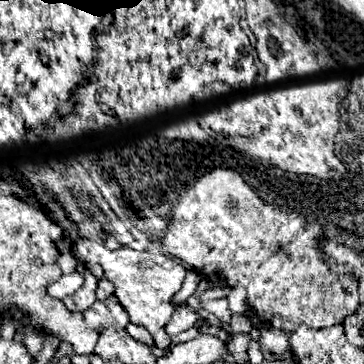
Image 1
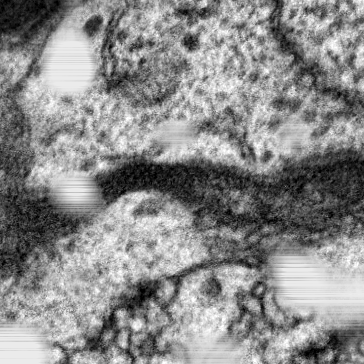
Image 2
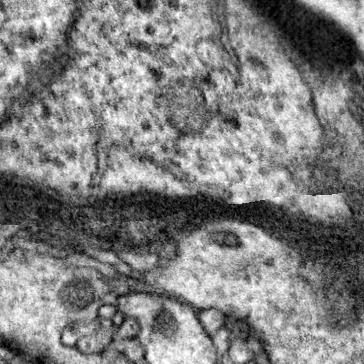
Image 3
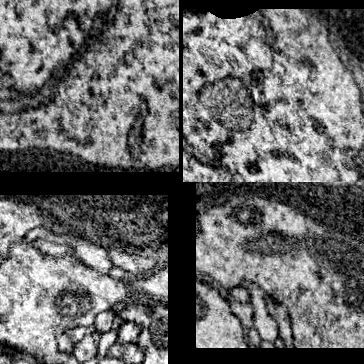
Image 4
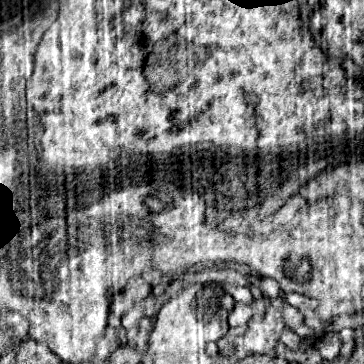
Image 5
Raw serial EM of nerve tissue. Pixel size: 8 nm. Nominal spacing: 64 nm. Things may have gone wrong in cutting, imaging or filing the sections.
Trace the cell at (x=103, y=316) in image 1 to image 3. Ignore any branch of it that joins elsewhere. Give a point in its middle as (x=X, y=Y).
(x=130, y=349)

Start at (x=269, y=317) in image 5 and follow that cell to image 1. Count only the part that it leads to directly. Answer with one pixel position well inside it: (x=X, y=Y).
(x=118, y=344)

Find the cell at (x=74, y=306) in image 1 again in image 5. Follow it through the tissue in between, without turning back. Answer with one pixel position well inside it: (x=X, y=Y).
(x=292, y=317)

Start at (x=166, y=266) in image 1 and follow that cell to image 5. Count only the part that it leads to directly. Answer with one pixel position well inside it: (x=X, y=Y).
(x=175, y=356)

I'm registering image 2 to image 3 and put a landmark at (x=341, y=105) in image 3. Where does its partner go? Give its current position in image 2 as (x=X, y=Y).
(x=4, y=66)

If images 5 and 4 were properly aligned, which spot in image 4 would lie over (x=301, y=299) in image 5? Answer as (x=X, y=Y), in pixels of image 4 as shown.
(x=71, y=333)

